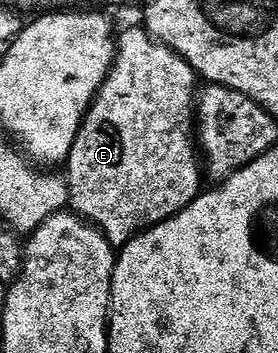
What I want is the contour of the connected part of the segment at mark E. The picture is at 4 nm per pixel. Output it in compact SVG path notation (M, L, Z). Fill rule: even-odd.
M143 25L119 31L112 70L84 116L66 163L71 209L84 221L97 226L113 248L126 245L151 226L172 218L202 193L202 158L194 137L196 82L198 75L191 64L153 38Z

